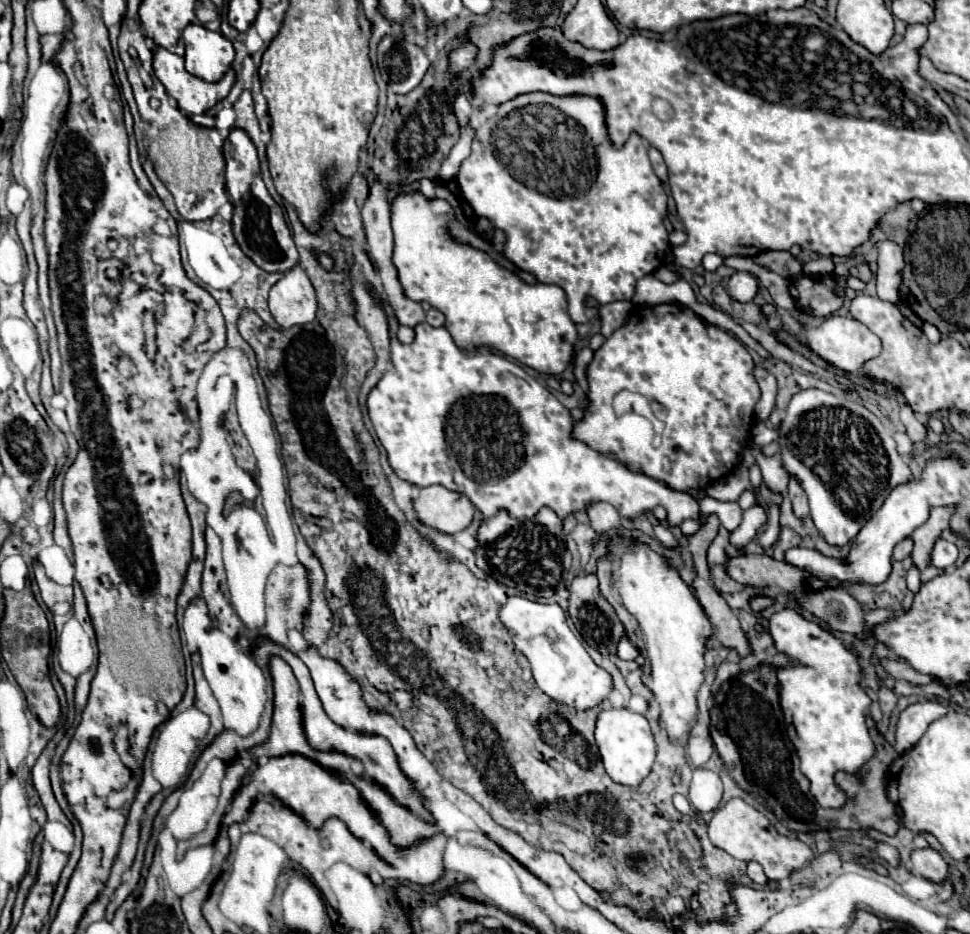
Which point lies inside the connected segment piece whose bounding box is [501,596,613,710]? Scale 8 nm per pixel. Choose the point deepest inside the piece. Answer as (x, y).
(561, 667)

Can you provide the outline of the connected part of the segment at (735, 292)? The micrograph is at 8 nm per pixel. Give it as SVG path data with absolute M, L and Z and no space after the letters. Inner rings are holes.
M735 272L729 278L727 294L735 302L751 302L755 298L755 294L757 294L757 280L755 280L755 276L749 274L749 272Z

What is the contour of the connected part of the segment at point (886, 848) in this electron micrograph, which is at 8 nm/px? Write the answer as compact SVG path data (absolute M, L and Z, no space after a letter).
M879 844L877 854L879 854L883 860L887 860L891 866L899 866L899 852L897 852L897 848L893 848L893 846L889 846L889 844Z

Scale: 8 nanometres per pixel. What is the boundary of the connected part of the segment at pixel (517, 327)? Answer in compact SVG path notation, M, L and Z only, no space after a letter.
M421 192L395 198L391 214L395 236L393 262L399 270L399 282L403 284L405 294L415 302L429 302L433 308L443 312L445 328L461 348L493 346L505 356L537 372L551 376L561 374L571 364L573 346L577 340L577 326L567 314L567 298L563 290L559 290L555 284L527 284L513 272L493 262L489 254L465 244L457 244L447 232L449 220L453 220L453 208L445 200L427 200Z

